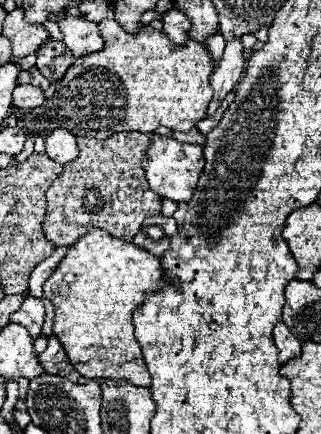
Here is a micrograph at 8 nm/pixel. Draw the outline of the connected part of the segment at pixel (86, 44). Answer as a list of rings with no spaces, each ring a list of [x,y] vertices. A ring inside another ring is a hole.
[[[68,16],[60,20],[58,26],[64,34],[64,44],[70,48],[74,56],[86,56],[92,52],[100,52],[104,48],[104,40],[98,32],[98,24],[94,22]]]

